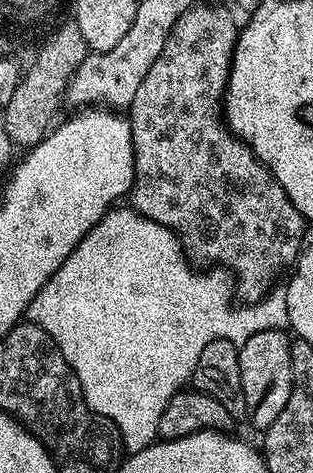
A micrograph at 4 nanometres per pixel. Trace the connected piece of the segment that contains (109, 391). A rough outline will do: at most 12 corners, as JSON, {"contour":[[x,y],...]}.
{"contour":[[108,214],[29,303],[134,454],[208,345],[288,325]]}

